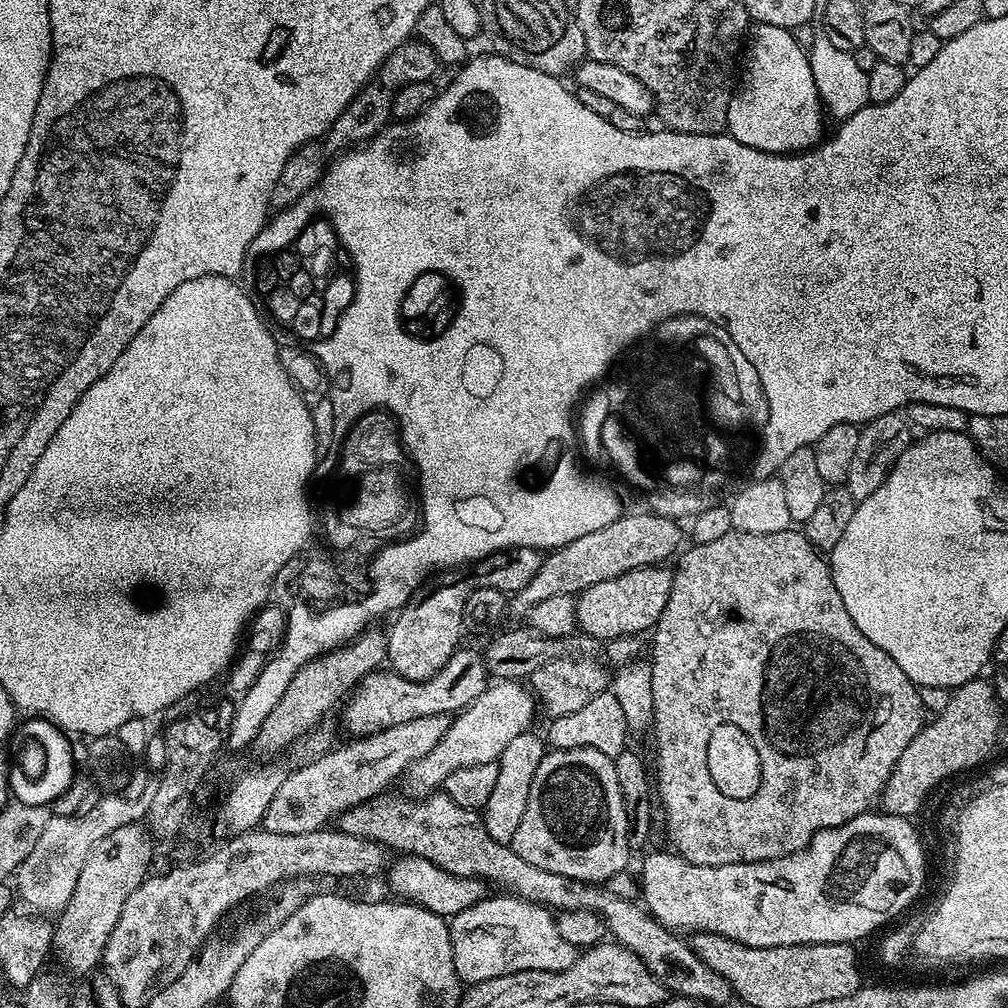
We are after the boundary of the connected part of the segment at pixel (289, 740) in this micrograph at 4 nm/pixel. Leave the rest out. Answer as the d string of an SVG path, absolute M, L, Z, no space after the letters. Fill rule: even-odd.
M376 626L369 627L360 633L351 644L343 648L335 648L317 660L311 660L294 674L290 686L286 686L286 694L270 710L266 722L262 722L262 730L258 730L254 741L254 749L260 758L276 758L279 752L284 752L292 743L303 741L310 732L321 727L324 715L332 707L339 705L351 693L360 680L377 671L388 658L388 637Z

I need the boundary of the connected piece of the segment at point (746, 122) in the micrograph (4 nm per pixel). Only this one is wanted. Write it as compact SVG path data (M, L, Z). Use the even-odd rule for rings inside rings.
M753 23L747 33L746 51L742 56L744 85L733 91L726 129L727 135L742 142L742 146L754 146L759 152L791 154L816 147L825 135L826 109L820 102L818 86L814 86L814 70L810 70L805 45L800 45L792 36L795 35L787 28L757 23Z

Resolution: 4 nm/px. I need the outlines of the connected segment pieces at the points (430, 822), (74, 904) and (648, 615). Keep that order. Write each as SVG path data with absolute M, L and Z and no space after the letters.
M443 790L433 791L425 795L420 800L384 800L377 798L369 800L366 804L360 804L357 808L349 808L346 812L341 812L338 817L339 831L348 835L360 836L363 840L373 840L383 844L385 848L396 854L405 856L421 856L434 866L446 870L455 876L476 876L479 880L503 890L513 896L519 896L521 900L528 900L532 904L540 904L549 910L557 913L574 912L576 910L586 910L596 912L600 919L604 921L605 929L610 933L611 939L615 943L623 944L638 958L642 958L644 965L650 969L657 978L663 982L669 993L677 996L689 996L695 1000L706 1000L709 1005L724 1004L728 999L733 999L732 986L728 984L722 974L716 974L714 970L698 958L691 943L687 939L679 940L677 933L671 928L664 928L657 920L649 914L647 908L639 903L624 898L618 898L607 887L586 884L581 880L567 880L562 874L550 874L550 870L538 870L538 866L530 866L530 862L525 862L518 858L516 851L507 844L494 842L484 825L484 817L475 808L463 808L454 802Z
M143 823L127 824L114 830L94 850L90 850L90 858L86 858L86 866L82 866L82 874L78 874L78 886L74 886L74 894L70 894L70 902L58 913L52 930L52 946L55 959L60 959L76 978L83 978L97 971L104 959L106 942L110 934L114 934L114 926L118 926L118 918L122 914L122 906L126 906L126 898L138 890L138 886L149 875L148 863L152 860L153 837Z
M668 566L639 568L626 574L618 574L618 578L598 582L598 586L590 586L575 597L577 629L600 640L599 642L647 633L656 627L670 598L673 573L673 569Z

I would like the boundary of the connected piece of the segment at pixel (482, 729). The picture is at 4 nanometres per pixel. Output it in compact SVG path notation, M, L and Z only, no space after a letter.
M496 680L489 683L488 689L469 708L465 708L449 723L442 742L438 742L438 746L434 746L434 750L430 750L430 754L426 754L426 758L422 758L408 769L406 781L408 780L410 787L420 791L417 793L428 794L439 789L444 780L450 774L454 774L456 770L462 770L466 766L478 766L482 762L490 762L491 760L499 761L502 750L506 750L506 742L518 738L518 734L527 732L533 727L532 719L535 718L536 712L538 713L538 701L521 681Z

